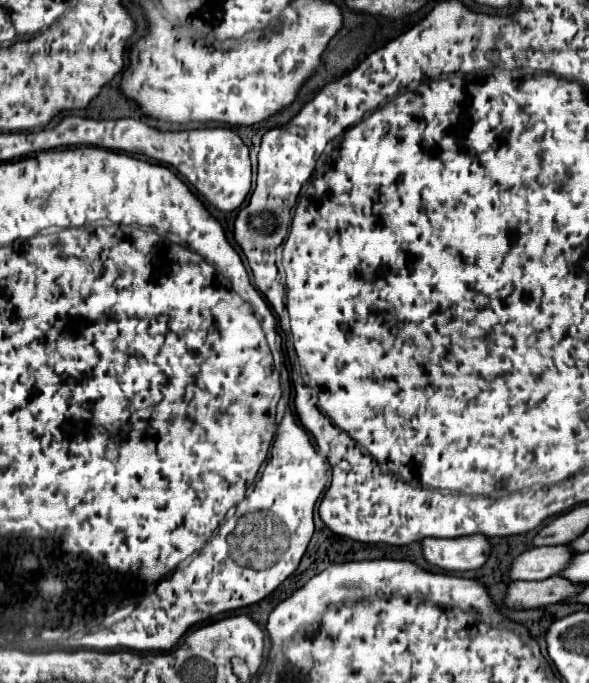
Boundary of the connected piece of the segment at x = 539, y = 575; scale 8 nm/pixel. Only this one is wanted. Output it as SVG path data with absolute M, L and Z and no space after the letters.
M566 545L560 547L534 547L518 555L508 567L508 577L512 581L540 581L556 575L560 565L568 565L572 553Z

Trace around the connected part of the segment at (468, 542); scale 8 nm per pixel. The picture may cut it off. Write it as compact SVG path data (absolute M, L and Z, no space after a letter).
M460 537L460 539L422 539L424 559L442 571L468 571L478 569L490 555L486 537Z

